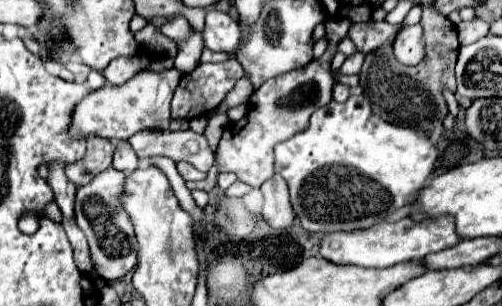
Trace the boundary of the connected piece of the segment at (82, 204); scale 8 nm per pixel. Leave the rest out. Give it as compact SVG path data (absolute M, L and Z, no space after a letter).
M110 167L98 173L86 187L78 187L74 201L76 223L88 239L92 261L96 265L98 275L106 281L124 277L130 269L136 267L136 249L138 249L136 237L126 213L120 211L120 201L118 201L118 195L122 193L122 185L124 185L124 173Z

